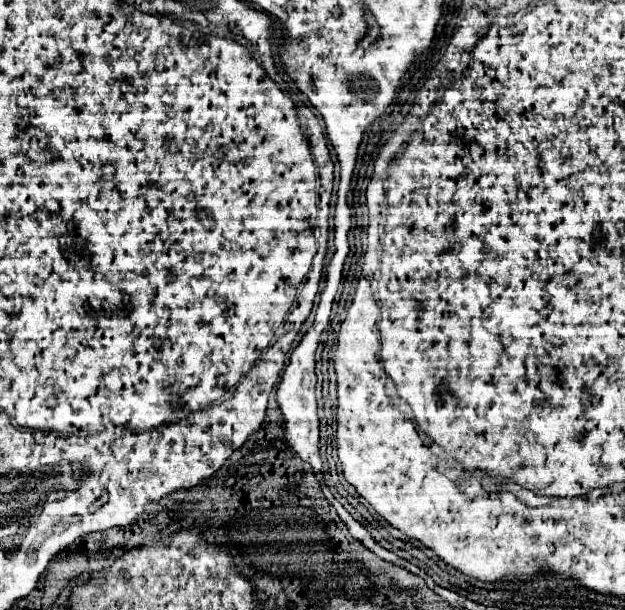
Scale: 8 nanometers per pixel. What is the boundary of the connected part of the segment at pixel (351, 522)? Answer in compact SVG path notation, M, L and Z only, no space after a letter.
M339 507L339 513L341 513L341 519L343 519L343 523L349 527L349 533L357 539L357 541L361 541L367 549L371 549L377 557L381 557L381 559L385 559L385 561L391 561L391 551L387 551L387 549L383 549L371 535L369 535L369 531L359 523L359 521L355 521L349 513L347 515L343 515L343 511L341 511L341 507Z

